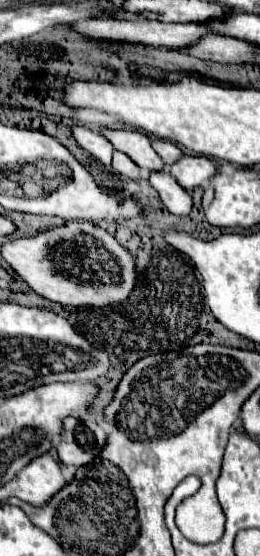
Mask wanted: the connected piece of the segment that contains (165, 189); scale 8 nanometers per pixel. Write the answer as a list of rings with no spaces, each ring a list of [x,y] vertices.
[[[161,171],[161,173],[151,173],[149,175],[149,181],[151,185],[155,187],[155,191],[159,193],[163,205],[167,207],[167,211],[171,215],[179,215],[179,217],[187,217],[193,209],[193,203],[191,203],[191,195],[167,173],[167,171]]]

